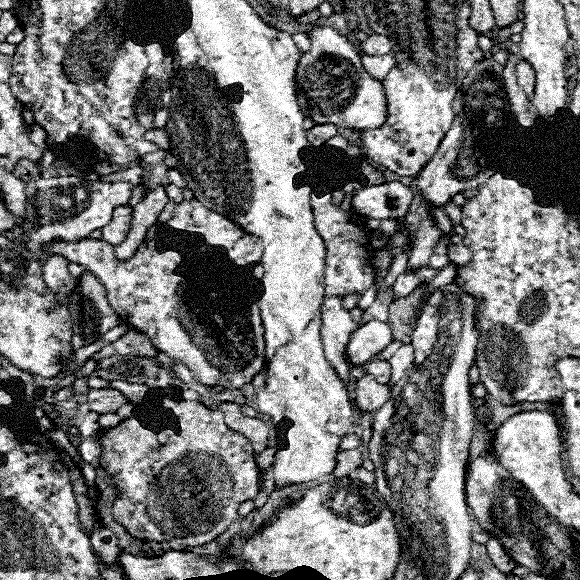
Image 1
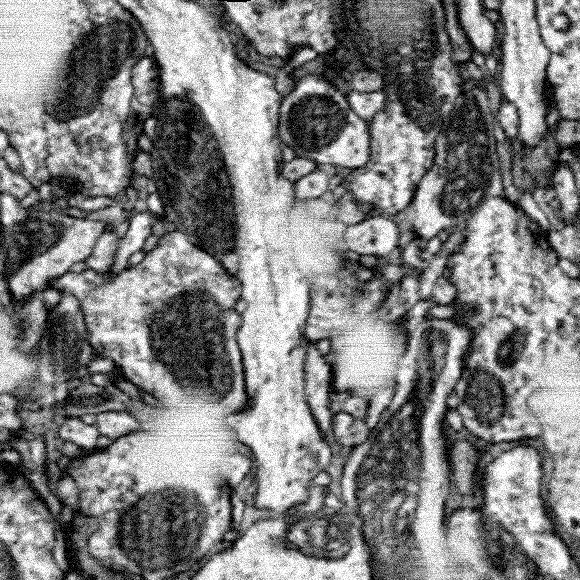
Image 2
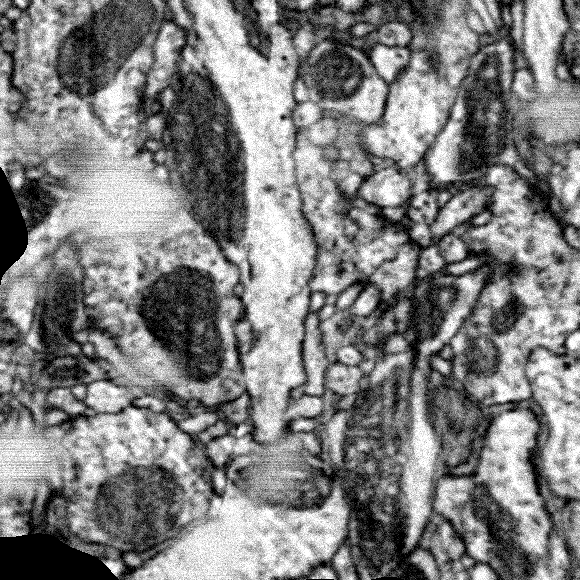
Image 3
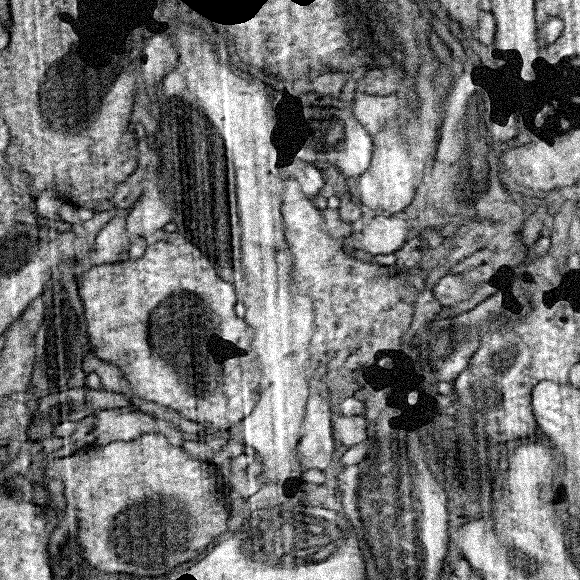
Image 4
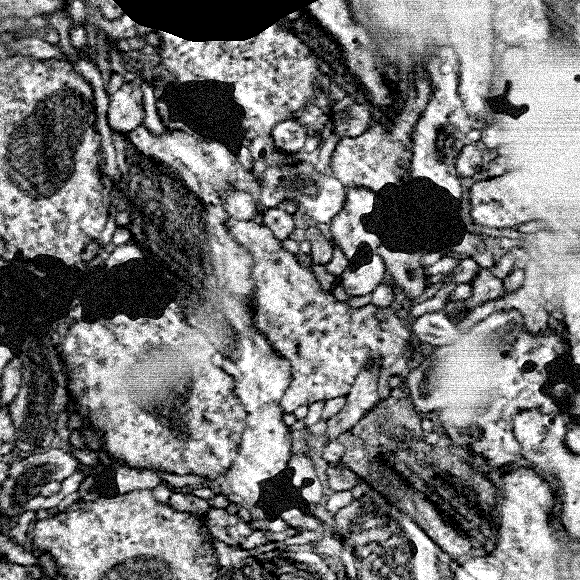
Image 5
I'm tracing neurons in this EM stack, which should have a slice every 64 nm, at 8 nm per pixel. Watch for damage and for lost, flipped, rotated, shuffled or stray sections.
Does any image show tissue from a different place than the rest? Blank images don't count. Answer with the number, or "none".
none

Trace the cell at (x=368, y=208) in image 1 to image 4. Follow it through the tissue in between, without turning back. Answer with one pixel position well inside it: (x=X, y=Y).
(x=385, y=235)

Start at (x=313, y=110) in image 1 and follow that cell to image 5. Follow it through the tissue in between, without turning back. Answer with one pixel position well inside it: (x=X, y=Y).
(x=323, y=195)

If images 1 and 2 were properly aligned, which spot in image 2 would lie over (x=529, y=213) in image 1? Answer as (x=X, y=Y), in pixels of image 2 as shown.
(x=511, y=251)

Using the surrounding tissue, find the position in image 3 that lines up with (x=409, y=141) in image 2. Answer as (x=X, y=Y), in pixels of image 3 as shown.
(x=426, y=96)

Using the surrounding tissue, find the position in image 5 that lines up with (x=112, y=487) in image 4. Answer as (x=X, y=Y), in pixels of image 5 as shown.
(x=101, y=544)

